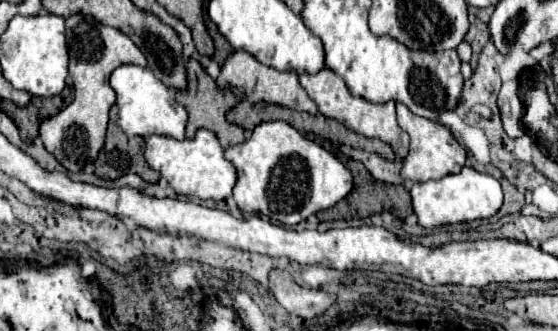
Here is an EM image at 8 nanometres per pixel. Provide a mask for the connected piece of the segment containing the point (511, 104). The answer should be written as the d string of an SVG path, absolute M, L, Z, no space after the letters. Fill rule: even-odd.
M522 73L516 79L502 83L502 89L498 95L498 109L502 115L504 129L506 129L508 137L513 139L525 134L521 125L522 117L524 117L524 103L520 99L520 77L522 77Z

